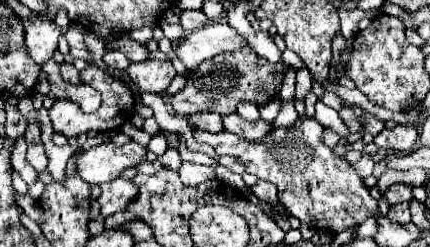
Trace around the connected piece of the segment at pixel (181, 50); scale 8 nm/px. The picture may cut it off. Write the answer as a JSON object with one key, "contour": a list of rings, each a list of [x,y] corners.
{"contour":[[[208,24],[190,32],[190,38],[178,42],[174,54],[186,68],[198,68],[204,60],[210,60],[224,52],[234,52],[248,46],[248,42],[228,24]]]}

